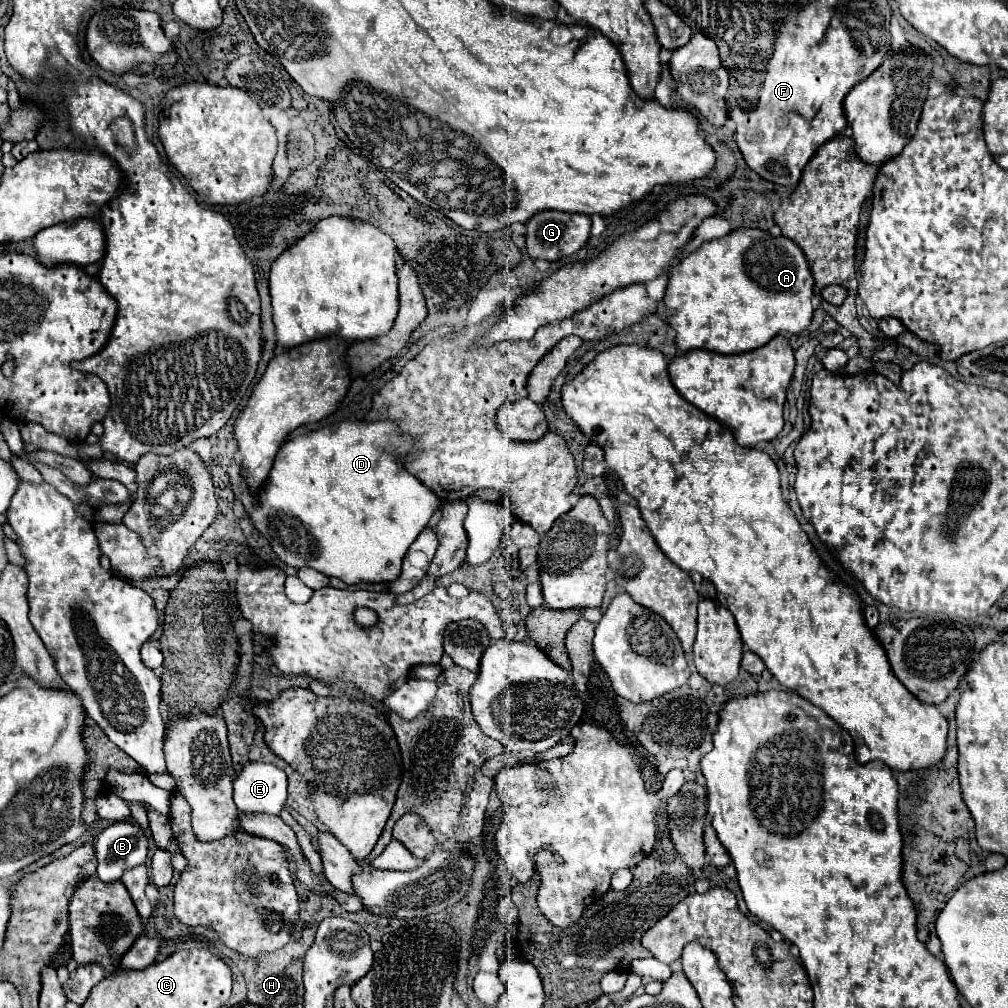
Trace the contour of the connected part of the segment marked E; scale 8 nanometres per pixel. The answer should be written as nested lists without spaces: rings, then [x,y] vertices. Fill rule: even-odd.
[[[247,762],[233,780],[233,800],[241,812],[279,814],[287,800],[287,776],[267,762]]]

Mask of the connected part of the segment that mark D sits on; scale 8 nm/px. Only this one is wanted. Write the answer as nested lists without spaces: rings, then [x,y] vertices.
[[[345,420],[335,426],[323,426],[315,432],[287,440],[279,448],[273,468],[261,488],[249,492],[247,484],[241,482],[237,498],[243,502],[253,526],[269,540],[275,556],[283,564],[297,570],[309,566],[325,576],[335,576],[345,584],[387,584],[399,578],[405,552],[441,504],[439,498],[403,466],[403,460],[413,446],[413,436],[397,432],[397,426],[391,420]]]

